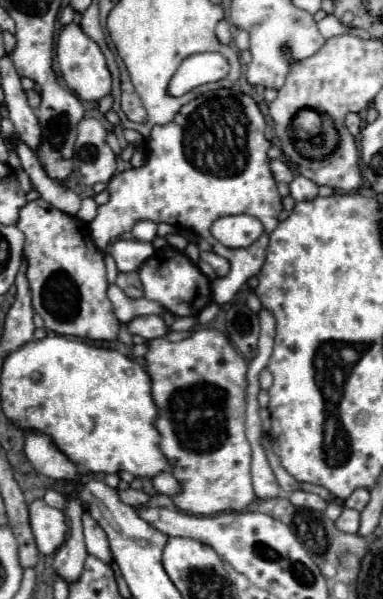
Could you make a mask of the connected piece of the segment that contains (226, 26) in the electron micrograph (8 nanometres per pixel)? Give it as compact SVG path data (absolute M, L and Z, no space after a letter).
M221 21L219 25L217 25L217 39L221 41L221 43L231 43L233 41L233 31L231 31L231 23L229 21Z

